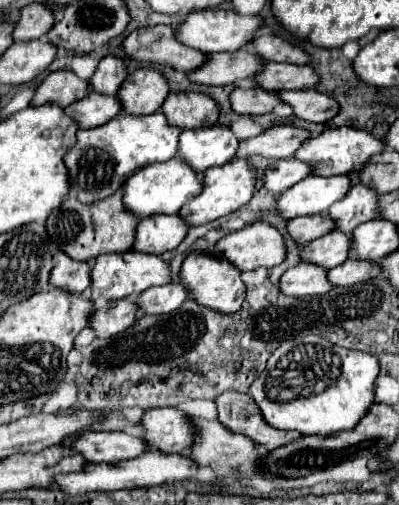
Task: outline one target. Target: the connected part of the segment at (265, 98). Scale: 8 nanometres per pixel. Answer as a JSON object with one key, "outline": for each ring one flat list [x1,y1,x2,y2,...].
{"outline":[[250,86,250,88,236,88,230,94,232,110,236,114,268,114,276,104,280,104,278,92,276,90,264,90,260,86]]}

